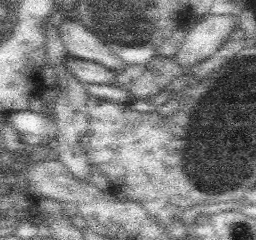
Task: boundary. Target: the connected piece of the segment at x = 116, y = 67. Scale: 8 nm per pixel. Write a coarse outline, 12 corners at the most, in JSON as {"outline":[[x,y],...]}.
{"outline":[[76,16],[58,32],[66,52],[82,60],[126,70],[112,48]]}

